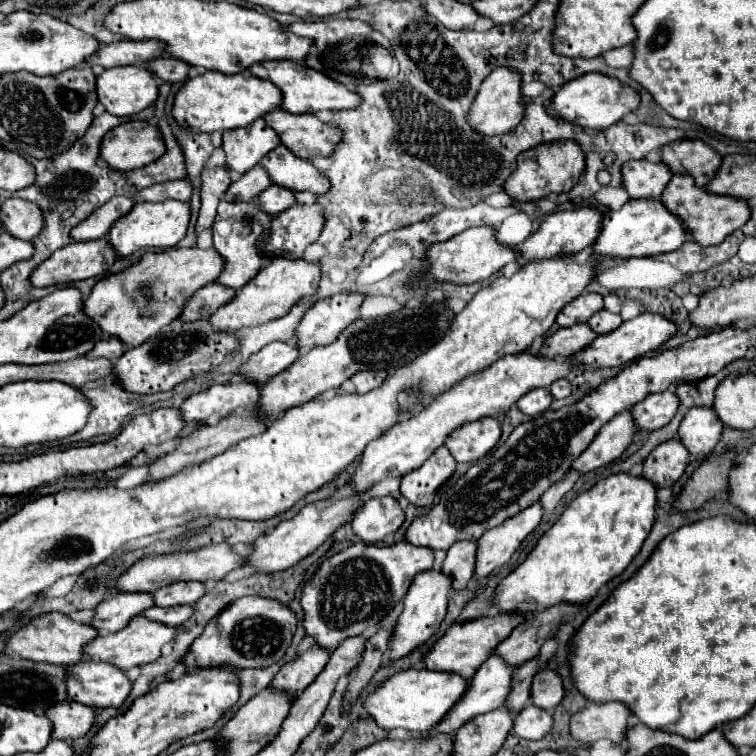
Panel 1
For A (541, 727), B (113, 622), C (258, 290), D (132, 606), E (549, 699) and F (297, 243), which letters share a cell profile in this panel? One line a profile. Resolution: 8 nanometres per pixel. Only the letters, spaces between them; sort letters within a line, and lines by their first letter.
A
B D
C
E
F

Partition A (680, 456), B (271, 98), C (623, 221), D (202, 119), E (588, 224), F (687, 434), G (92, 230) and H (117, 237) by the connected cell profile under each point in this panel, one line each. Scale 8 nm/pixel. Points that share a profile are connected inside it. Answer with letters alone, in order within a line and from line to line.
A
B D
C
E
F
G
H

